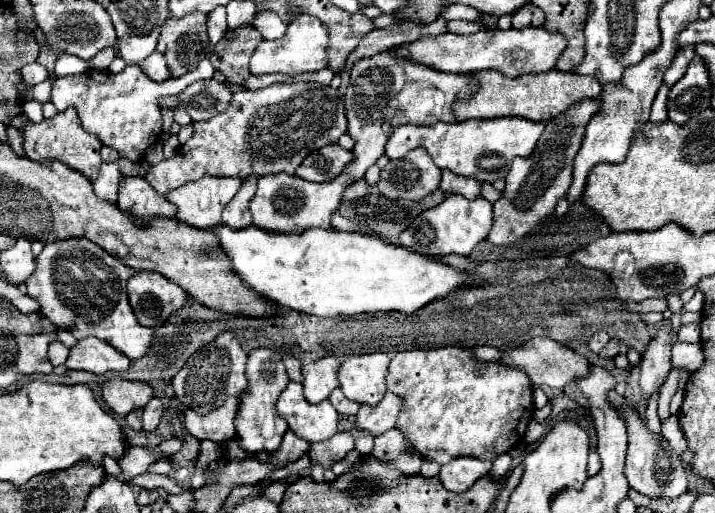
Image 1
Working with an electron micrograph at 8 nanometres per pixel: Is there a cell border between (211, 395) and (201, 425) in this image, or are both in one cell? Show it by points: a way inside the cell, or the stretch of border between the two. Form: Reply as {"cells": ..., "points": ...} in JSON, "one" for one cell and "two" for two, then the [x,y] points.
{"cells":"two","points":[[188,409],[203,415],[211,412],[211,410],[215,410],[215,408],[220,408],[229,396],[239,397]]}

